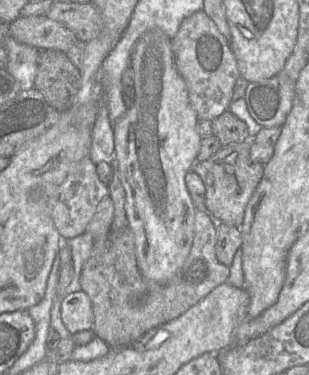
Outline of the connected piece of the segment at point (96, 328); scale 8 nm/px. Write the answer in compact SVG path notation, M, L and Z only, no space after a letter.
M115 167L112 181L108 187L115 208L111 232L105 240L94 240L93 251L82 267L80 285L81 290L89 296L92 303L94 314L92 330L94 335L105 341L111 348L120 348L136 341L152 328L179 317L217 286L227 282L230 267L222 264L216 256L217 221L208 211L196 208L193 244L182 268L171 280L165 283L158 283L145 278L138 266L134 235L125 211L125 190L118 169Z

